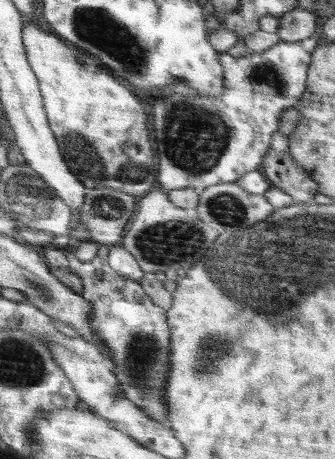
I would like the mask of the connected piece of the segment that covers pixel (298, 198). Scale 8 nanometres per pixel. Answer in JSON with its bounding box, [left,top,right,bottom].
[261,133,319,202]

